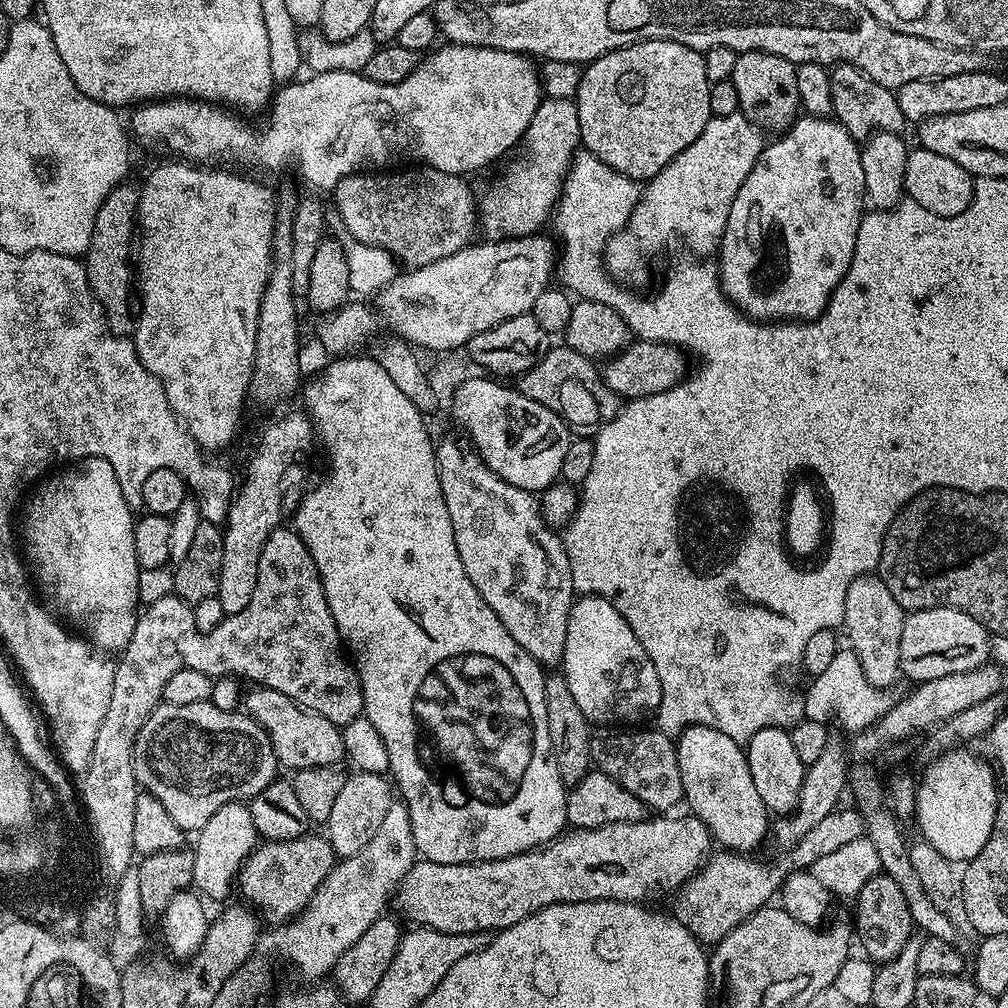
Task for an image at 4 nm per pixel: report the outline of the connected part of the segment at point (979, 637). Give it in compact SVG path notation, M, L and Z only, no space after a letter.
M923 608L917 612L907 613L902 626L900 642L900 671L912 682L923 682L934 678L946 678L946 674L962 674L966 670L981 668L990 660L990 633L970 614L962 614L957 608Z

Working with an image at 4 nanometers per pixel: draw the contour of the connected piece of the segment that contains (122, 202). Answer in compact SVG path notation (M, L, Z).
M121 182L110 194L106 194L106 202L98 206L98 218L94 218L94 234L90 234L90 246L83 257L84 269L88 275L88 285L92 287L94 298L102 306L104 316L108 320L108 328L115 336L128 336L133 331L133 317L128 317L128 299L134 296L134 244L132 235L137 235L138 221L136 211L140 201L140 189L134 183Z

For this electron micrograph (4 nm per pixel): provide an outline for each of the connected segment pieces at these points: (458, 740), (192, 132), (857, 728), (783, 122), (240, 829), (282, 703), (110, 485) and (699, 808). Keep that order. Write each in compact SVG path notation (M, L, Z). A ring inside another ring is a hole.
M349 354L347 356L329 359L327 361L329 364L326 365L309 384L307 381L307 383L303 385L302 393L304 392L305 404L303 404L303 407L306 409L314 425L315 435L318 437L318 440L324 443L324 448L328 451L328 464L332 469L329 470L328 477L326 477L317 488L309 487L307 491L305 491L300 505L296 507L294 513L294 521L296 520L294 529L297 535L300 536L302 542L305 543L311 558L314 560L314 566L317 567L320 581L324 587L326 602L330 606L330 614L334 614L334 622L340 631L340 639L343 647L350 653L351 659L354 661L356 672L360 676L360 685L362 686L362 694L364 695L364 711L362 715L373 724L374 730L378 730L378 736L382 738L382 742L386 746L388 772L394 784L394 779L396 779L397 785L395 784L395 787L398 789L399 799L408 807L410 826L414 834L417 853L425 860L442 862L443 864L479 864L481 860L501 860L502 858L517 856L523 852L534 852L538 848L543 848L545 844L551 844L553 840L557 839L557 837L565 831L566 825L568 824L568 792L566 791L565 784L562 782L562 778L558 774L556 755L552 753L550 730L546 726L546 694L544 693L545 669L534 658L530 658L530 654L526 654L526 650L522 650L522 646L518 646L518 642L514 642L514 638L510 638L506 626L502 626L502 622L498 622L498 614L494 614L494 610L490 610L490 606L486 606L482 594L478 594L474 582L470 582L470 578L466 574L466 566L462 566L462 558L458 558L458 546L454 542L454 530L450 522L450 514L446 510L446 502L442 494L442 486L440 485L440 471L436 468L434 440L428 437L428 428L424 425L425 417L414 406L414 402L410 402L410 398L406 398L406 394L402 394L402 390L398 390L398 386L394 386L394 378L390 378L390 374L386 374L386 370L380 365L379 359L372 357L371 360L368 356L360 355L364 354Z
M451 42L445 43L443 46L445 48L437 47L435 50L429 51L419 61L413 72L408 77L402 78L397 84L380 85L378 82L370 81L358 72L318 72L309 75L307 77L309 80L297 79L295 82L285 83L281 87L284 89L281 92L279 89L271 97L270 107L263 117L265 120L260 132L252 132L251 126L243 120L245 117L229 110L227 107L206 100L193 100L191 98L161 98L139 105L133 111L136 113L132 116L132 124L130 120L130 132L135 139L137 136L138 139L145 140L148 144L165 144L176 155L173 157L183 158L188 162L220 162L223 156L229 156L232 160L249 160L250 163L257 164L260 168L269 168L270 171L276 172L279 168L286 167L292 160L293 166L300 171L300 176L306 183L313 184L316 188L328 188L328 190L335 189L336 184L342 178L355 176L365 170L387 169L389 166L395 165L392 164L395 160L408 160L404 162L415 162L417 165L426 168L442 170L446 174L463 177L468 174L464 172L476 172L479 168L484 168L487 164L502 159L516 143L517 147L527 137L530 118L534 118L542 99L541 73L534 63L533 57L527 56L523 52L507 52L506 50L479 48L478 46L453 44Z
M844 646L836 651L826 672L812 676L812 685L808 693L802 696L804 702L804 719L833 722L837 720L848 734L855 734L869 728L877 720L881 720L892 708L894 696L891 691L875 688L866 682L866 674L862 674L862 666L858 666L858 658L851 648Z
M741 52L734 62L731 80L734 82L734 90L738 90L740 111L760 125L761 129L769 133L772 131L772 134L783 134L798 119L801 106L796 65L786 58L765 52Z
M237 802L235 804L224 804L222 810L217 810L211 816L210 822L202 826L195 833L196 848L192 852L194 858L194 878L192 879L195 891L201 897L209 900L224 900L228 891L233 891L240 875L240 867L244 859L252 853L258 843L254 818L250 818L248 804Z
M249 687L249 692L242 696L242 708L270 738L270 746L276 755L277 765L288 767L288 770L313 767L319 756L324 756L331 750L332 744L324 736L339 737L341 725L330 722L330 718L322 718L322 714L309 712L302 705L296 704L286 694L273 688Z
M90 456L87 460L73 463L71 466L65 467L63 470L57 471L57 476L49 475L47 479L39 485L40 489L32 496L32 501L28 504L28 517L24 520L24 540L22 536L22 544L28 547L28 552L32 555L32 560L37 564L36 572L40 575L40 580L44 583L46 591L52 595L52 600L81 628L79 631L83 633L89 641L94 642L95 647L101 650L112 650L108 648L116 648L122 650L130 642L130 638L134 634L134 626L136 625L138 616L138 605L140 604L138 592L138 578L141 569L136 564L136 555L134 554L134 512L129 508L126 498L122 498L122 490L118 486L118 478L114 474L114 466L110 466L110 462L106 462L97 456Z
M694 724L679 733L676 740L676 753L678 754L678 766L682 770L683 803L688 804L687 811L707 826L713 841L721 849L741 854L755 853L755 848L764 839L766 841L769 839L770 813L754 786L754 778L750 778L747 751L738 742L734 742L734 738L722 734L722 730Z

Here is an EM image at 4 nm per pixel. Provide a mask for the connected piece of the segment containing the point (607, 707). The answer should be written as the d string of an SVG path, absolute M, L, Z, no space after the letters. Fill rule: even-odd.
M601 596L573 599L562 674L568 679L574 702L578 702L582 714L593 725L624 726L627 720L651 717L660 707L662 690L650 654L634 638L634 630L630 630L626 618Z

